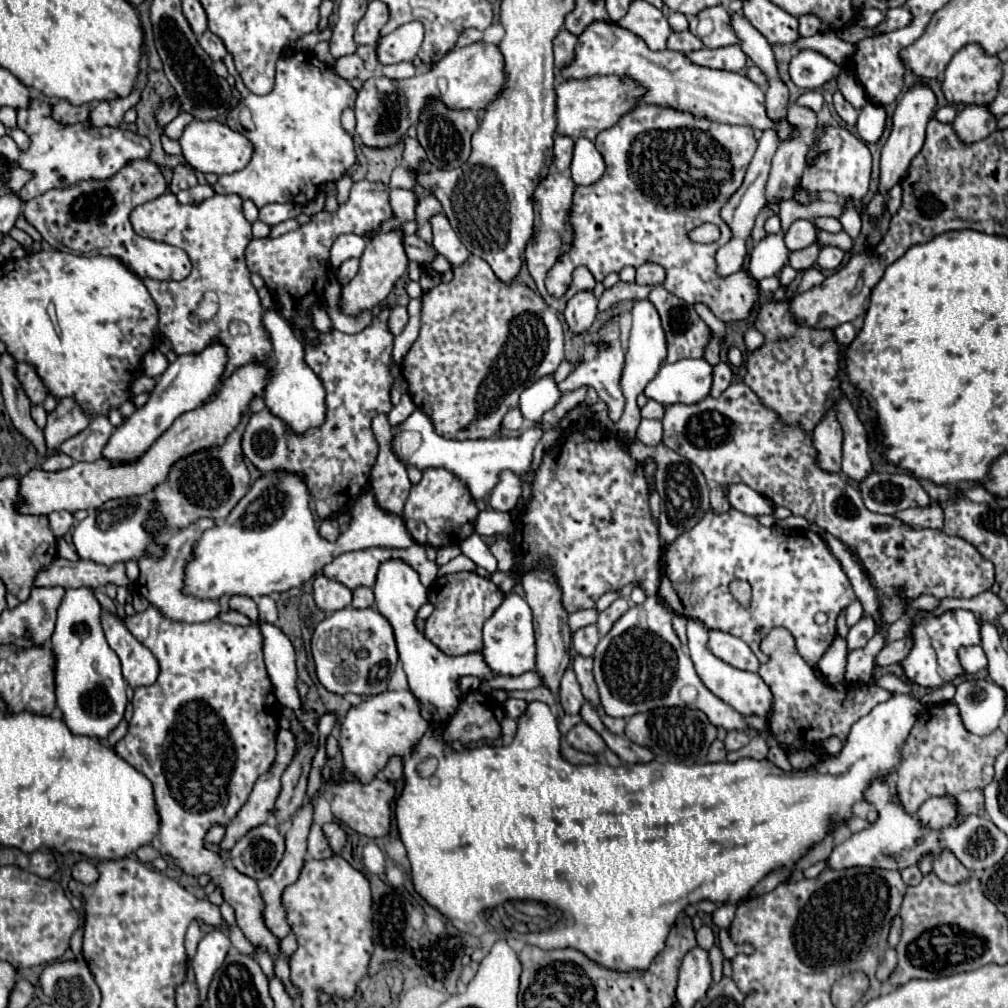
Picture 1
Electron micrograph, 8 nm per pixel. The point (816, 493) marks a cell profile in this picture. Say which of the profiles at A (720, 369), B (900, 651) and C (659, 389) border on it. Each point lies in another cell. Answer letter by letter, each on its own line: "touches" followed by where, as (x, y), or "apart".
A: touches (722, 391)
B: touches (875, 656)
C: touches (687, 403)

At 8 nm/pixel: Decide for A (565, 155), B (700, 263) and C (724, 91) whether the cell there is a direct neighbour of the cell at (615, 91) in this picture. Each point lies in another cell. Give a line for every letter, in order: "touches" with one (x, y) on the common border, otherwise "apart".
A: touches (566, 135)
B: touches (618, 119)
C: touches (609, 75)

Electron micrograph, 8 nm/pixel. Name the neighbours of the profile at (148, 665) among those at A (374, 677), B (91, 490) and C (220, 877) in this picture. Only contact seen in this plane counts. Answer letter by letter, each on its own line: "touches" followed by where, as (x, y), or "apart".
A: apart
B: apart
C: touches (147, 649)

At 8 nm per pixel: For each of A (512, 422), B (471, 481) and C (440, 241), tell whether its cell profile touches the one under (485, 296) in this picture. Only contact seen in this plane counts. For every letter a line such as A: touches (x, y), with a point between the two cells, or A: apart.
A: touches (506, 413)
B: touches (446, 437)
C: touches (462, 263)

